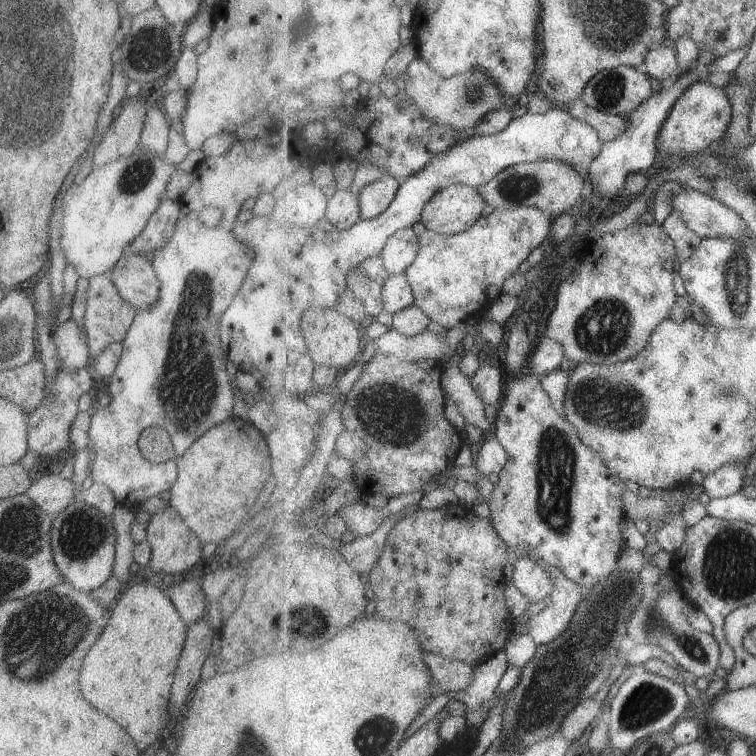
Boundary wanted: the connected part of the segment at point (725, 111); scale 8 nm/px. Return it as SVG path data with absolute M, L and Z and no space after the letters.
M697 80L685 94L677 100L670 117L665 121L657 139L658 150L667 154L694 156L711 146L711 142L723 139L733 120L732 100L725 88L714 86L708 81Z

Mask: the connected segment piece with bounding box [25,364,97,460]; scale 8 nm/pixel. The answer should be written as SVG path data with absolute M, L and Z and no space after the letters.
M89 364L81 366L79 370L61 370L51 384L44 383L43 398L37 408L25 415L27 424L27 450L35 452L39 460L55 457L63 452L70 445L69 428L77 414L77 399L83 392L89 391L97 385L97 378L94 376Z

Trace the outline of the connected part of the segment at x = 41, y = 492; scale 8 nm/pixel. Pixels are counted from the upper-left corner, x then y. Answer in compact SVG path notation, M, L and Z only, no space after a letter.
M51 473L40 477L27 488L26 495L35 506L50 516L59 514L67 504L76 499L73 483L61 478L59 473Z

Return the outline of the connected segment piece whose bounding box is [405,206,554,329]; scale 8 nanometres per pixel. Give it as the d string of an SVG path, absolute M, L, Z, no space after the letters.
M520 206L509 210L494 209L490 215L481 217L473 228L451 236L426 228L420 234L421 252L405 272L413 288L415 305L431 320L447 329L458 325L467 316L477 316L478 312L485 310L485 303L492 304L501 296L505 280L513 276L531 256L531 252L547 240L553 220L549 212L537 206Z

